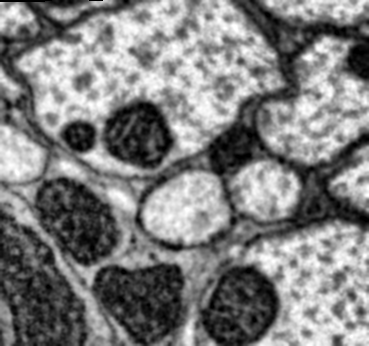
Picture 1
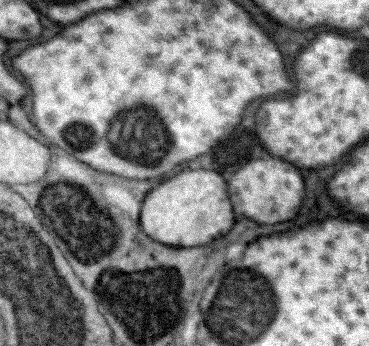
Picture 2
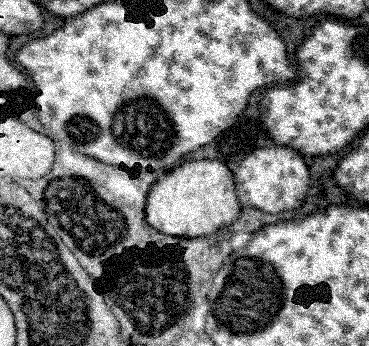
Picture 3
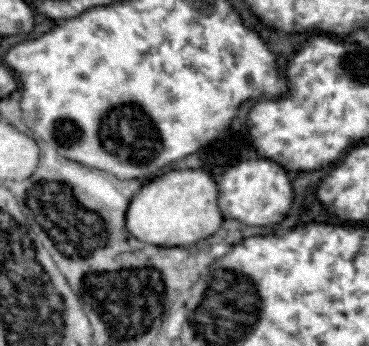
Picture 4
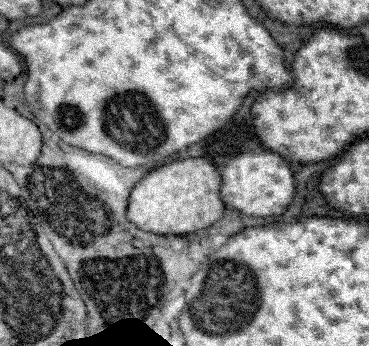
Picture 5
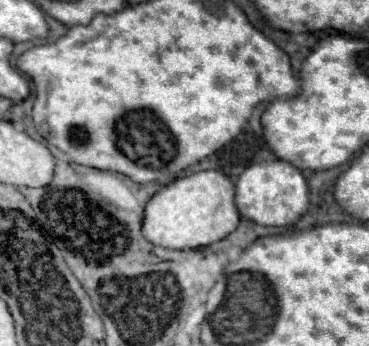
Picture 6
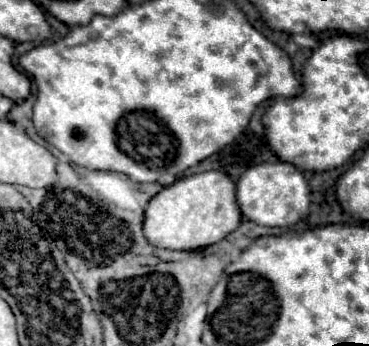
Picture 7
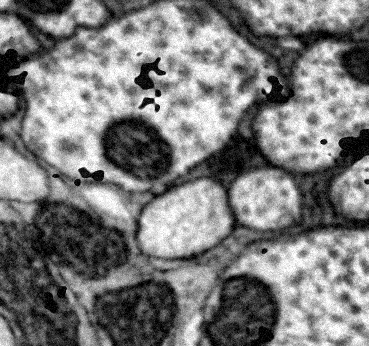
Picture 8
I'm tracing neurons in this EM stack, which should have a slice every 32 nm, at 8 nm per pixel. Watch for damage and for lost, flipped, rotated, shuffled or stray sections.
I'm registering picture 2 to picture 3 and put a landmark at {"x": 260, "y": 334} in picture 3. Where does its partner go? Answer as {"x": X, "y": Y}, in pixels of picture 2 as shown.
{"x": 252, "y": 345}

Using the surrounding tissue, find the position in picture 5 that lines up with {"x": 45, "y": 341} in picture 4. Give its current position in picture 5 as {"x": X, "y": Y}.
{"x": 43, "y": 325}

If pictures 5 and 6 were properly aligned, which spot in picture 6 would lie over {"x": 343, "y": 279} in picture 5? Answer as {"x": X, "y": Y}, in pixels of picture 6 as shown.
{"x": 360, "y": 283}

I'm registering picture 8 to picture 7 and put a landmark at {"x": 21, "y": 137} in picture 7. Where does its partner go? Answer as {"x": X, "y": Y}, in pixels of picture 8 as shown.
{"x": 10, "y": 152}

